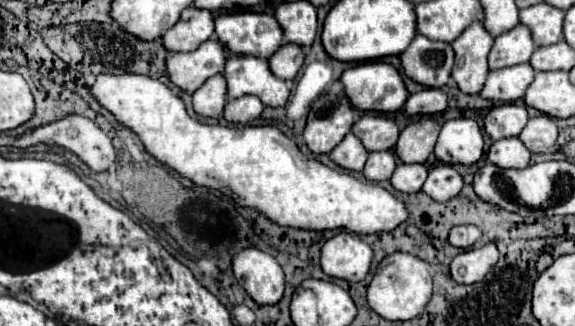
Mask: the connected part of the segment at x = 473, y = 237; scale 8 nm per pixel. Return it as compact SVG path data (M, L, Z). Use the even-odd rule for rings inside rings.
M457 225L451 229L449 233L449 243L453 247L459 247L459 249L469 249L473 247L481 237L481 231L473 225Z

